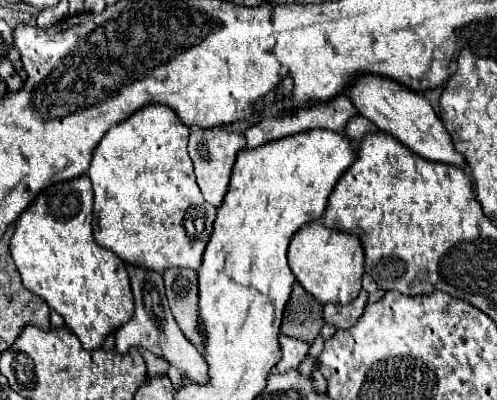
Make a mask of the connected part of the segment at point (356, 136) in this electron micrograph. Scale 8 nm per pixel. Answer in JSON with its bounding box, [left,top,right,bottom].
[345,115,379,145]

